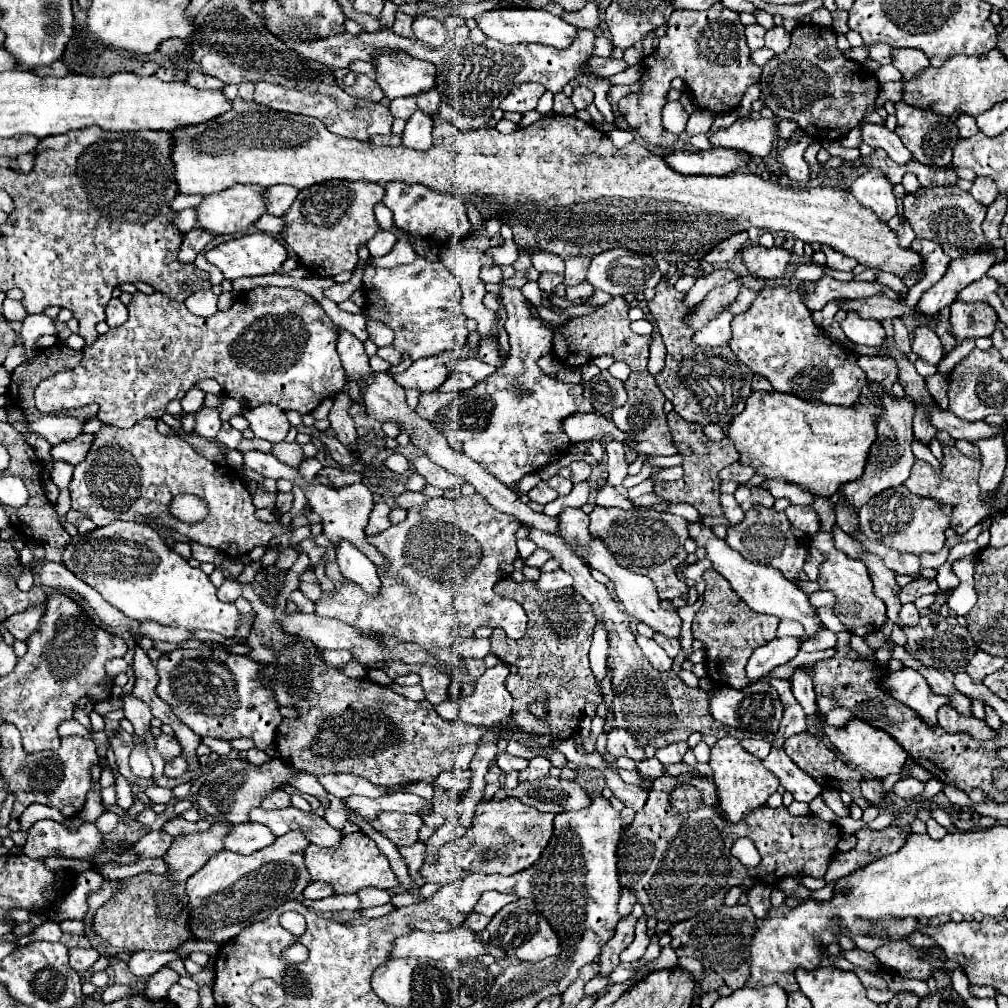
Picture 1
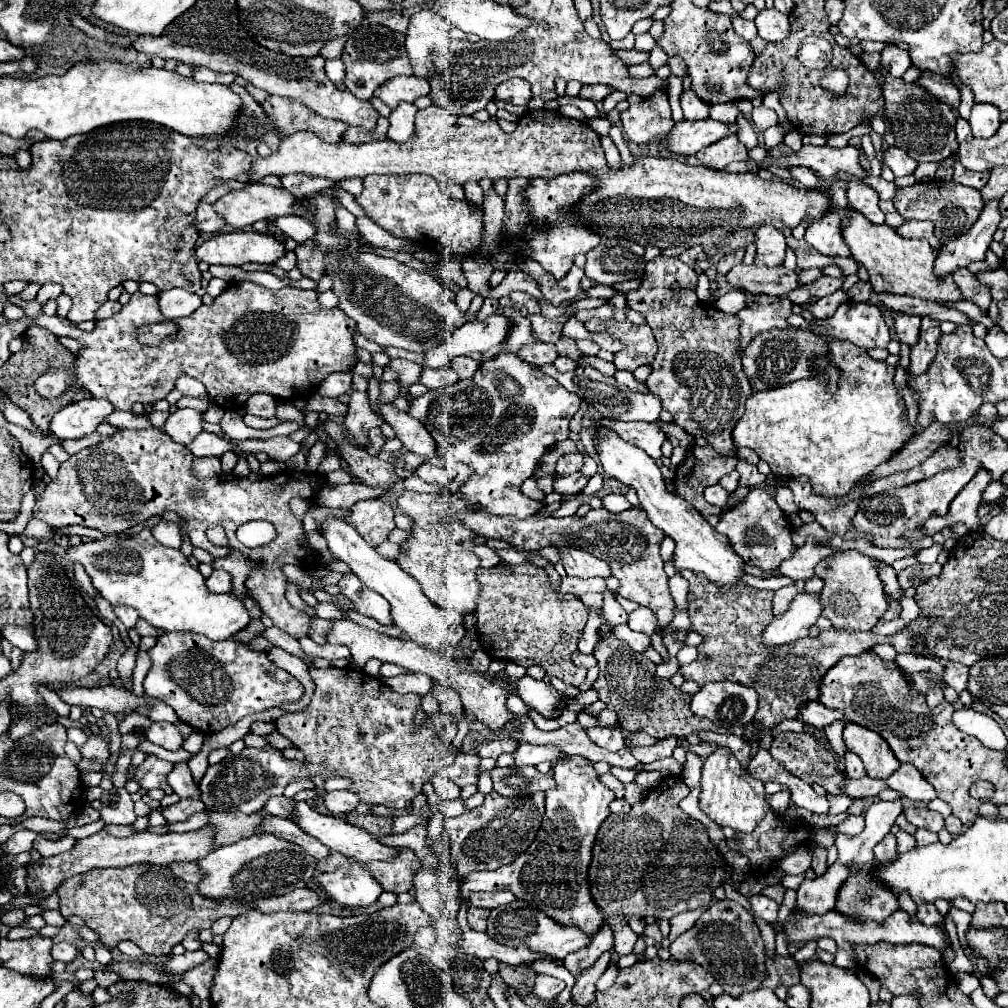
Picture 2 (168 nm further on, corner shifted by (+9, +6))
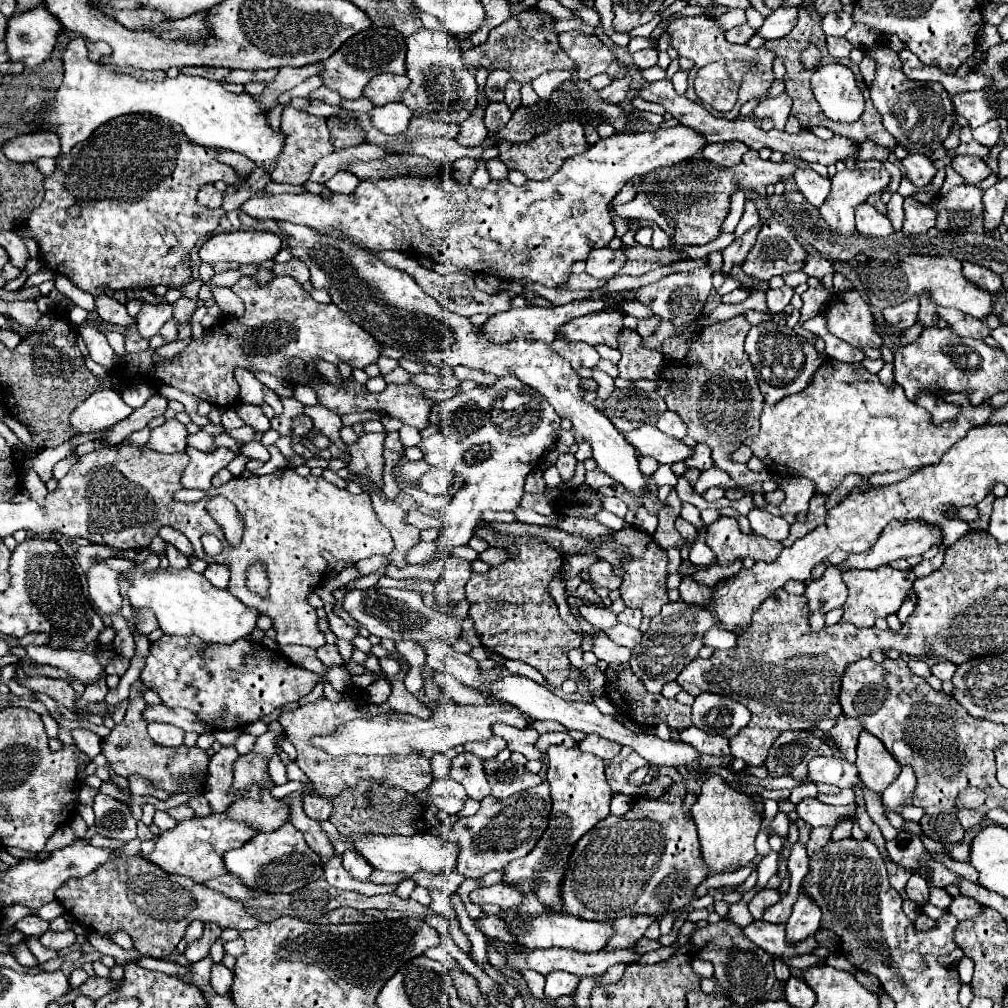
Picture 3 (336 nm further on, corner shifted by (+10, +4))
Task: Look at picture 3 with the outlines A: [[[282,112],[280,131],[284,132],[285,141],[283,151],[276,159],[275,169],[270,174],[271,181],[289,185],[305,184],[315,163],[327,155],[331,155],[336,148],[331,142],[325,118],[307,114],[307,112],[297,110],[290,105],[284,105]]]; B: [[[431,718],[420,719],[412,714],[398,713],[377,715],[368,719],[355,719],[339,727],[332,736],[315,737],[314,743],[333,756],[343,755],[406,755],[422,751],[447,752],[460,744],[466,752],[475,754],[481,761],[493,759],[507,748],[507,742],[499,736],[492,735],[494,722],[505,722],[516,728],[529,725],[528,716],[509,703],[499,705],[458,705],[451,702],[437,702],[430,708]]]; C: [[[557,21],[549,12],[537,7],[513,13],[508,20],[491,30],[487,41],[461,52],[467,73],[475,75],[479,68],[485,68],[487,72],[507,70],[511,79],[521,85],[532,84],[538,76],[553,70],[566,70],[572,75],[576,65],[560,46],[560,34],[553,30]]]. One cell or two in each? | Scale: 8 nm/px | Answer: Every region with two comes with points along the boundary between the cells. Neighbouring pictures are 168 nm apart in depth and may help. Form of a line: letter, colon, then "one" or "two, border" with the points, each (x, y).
A: one
B: two, border (491, 736), (484, 739), (471, 740), (464, 745)
C: one

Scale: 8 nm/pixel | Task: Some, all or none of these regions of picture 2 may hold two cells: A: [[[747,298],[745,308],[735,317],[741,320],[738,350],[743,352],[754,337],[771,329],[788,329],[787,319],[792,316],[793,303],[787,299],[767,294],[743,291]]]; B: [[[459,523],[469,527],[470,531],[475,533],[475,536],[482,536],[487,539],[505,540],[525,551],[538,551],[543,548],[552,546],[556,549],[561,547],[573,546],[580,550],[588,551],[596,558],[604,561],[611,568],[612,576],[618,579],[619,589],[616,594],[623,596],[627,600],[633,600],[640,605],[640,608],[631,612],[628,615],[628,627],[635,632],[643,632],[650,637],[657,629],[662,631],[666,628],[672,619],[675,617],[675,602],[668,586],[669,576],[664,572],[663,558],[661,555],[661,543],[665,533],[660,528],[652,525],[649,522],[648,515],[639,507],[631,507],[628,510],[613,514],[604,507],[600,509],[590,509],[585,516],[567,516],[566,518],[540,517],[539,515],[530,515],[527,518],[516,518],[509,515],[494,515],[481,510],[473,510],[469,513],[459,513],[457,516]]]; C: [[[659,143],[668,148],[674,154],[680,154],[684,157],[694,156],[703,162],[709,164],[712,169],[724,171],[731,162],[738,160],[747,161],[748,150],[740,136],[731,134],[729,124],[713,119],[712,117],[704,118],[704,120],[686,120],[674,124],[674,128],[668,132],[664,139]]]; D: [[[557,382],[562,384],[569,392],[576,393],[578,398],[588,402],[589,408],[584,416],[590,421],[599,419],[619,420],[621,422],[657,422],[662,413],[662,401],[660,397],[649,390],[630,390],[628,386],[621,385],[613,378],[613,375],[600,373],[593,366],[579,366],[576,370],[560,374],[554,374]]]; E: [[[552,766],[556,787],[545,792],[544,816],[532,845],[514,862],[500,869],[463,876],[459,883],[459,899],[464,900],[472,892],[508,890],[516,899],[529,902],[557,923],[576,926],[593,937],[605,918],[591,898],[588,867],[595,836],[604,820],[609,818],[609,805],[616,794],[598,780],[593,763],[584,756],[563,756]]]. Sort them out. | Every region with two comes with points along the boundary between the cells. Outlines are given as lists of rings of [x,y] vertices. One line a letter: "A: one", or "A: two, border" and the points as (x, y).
A: one
B: two, border (640, 607), (645, 606), (651, 611), (656, 618), (657, 628)
C: two, border (730, 134), (700, 149), (696, 155)
D: one
E: one

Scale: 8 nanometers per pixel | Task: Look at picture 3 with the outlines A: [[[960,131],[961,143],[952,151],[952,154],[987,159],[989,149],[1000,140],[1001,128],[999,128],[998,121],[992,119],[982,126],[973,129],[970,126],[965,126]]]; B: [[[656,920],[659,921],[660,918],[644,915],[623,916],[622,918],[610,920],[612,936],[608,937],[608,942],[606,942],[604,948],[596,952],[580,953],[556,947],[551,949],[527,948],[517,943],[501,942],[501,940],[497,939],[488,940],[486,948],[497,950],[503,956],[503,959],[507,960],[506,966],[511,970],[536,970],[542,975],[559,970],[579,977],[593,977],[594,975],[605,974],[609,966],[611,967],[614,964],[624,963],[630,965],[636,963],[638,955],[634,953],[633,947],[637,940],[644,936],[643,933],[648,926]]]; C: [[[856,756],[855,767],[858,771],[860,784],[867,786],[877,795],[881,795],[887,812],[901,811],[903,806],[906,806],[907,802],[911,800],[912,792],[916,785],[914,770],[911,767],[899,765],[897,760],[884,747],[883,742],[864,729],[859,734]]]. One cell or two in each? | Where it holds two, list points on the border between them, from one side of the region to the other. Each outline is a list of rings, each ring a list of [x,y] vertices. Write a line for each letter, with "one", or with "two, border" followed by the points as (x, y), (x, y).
A: two, border (972, 129), (971, 135), (980, 144), (986, 145), (989, 148)
B: two, border (632, 948), (608, 951), (601, 949)
C: two, border (902, 766), (894, 780), (879, 794)

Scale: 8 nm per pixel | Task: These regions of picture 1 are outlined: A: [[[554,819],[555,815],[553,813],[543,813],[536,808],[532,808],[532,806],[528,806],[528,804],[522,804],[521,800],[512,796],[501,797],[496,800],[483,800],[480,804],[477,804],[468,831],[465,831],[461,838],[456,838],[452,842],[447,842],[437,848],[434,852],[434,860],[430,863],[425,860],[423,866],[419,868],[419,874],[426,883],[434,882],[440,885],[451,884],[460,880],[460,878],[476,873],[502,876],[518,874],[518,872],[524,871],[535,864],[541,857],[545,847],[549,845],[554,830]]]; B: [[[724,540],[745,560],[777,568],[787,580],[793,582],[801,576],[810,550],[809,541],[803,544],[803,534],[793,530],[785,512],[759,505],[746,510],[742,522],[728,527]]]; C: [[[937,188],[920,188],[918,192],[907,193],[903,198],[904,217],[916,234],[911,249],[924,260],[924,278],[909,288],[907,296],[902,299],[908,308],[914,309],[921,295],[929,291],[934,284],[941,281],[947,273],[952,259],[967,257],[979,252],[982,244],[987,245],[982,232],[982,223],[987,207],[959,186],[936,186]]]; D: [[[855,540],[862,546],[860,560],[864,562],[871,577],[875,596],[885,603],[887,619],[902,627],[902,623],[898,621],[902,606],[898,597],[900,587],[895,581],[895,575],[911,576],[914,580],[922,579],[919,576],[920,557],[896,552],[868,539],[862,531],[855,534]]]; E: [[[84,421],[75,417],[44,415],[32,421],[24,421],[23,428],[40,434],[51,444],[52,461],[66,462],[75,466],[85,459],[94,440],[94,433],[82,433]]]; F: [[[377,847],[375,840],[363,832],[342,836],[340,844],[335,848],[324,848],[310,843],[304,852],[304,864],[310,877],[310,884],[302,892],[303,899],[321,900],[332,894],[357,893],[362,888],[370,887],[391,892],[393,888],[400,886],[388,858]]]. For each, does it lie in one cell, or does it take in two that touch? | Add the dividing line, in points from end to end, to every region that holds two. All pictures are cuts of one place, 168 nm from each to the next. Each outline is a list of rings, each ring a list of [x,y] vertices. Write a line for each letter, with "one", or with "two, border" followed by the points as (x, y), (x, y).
A: one
B: one
C: two, border (916, 238), (934, 240), (951, 259)
D: two, border (862, 548), (867, 548), (876, 553), (895, 574)
E: two, border (82, 433), (75, 438), (60, 441), (51, 447)
F: two, border (310, 881), (324, 881), (332, 888), (334, 893)

